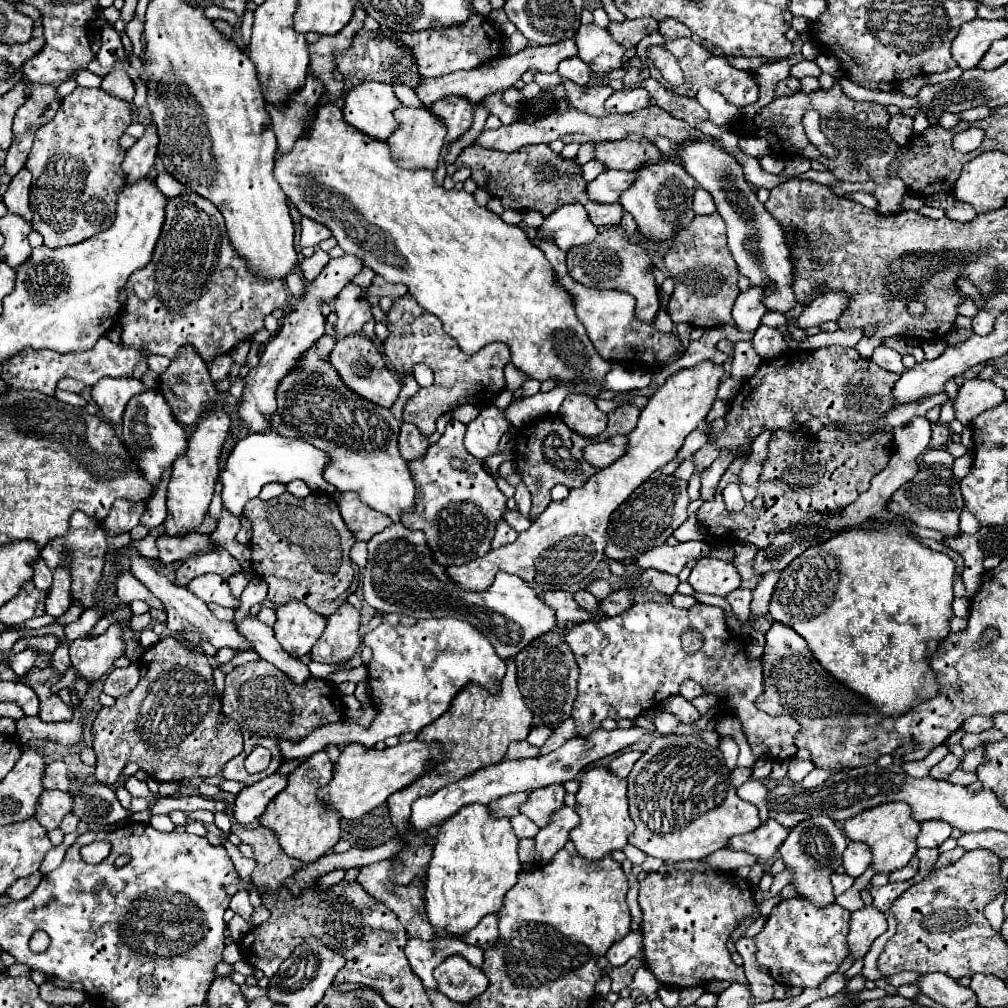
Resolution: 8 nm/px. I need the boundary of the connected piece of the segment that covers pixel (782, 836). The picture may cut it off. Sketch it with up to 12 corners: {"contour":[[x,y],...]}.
{"contour":[[769,819],[751,833],[731,837],[727,847],[759,861],[773,857],[787,827]]}

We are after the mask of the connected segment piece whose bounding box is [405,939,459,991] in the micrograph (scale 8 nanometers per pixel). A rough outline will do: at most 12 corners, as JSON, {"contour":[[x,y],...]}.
{"contour":[[409,939],[405,955],[425,989],[437,991],[433,969],[459,939]]}

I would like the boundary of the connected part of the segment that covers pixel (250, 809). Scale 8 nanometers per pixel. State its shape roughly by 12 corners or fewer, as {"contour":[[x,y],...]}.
{"contour":[[271,775],[245,787],[231,817],[249,825],[269,801],[285,789],[287,779]]}

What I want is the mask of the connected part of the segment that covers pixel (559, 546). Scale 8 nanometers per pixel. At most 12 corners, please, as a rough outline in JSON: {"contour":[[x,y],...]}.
{"contour":[[723,367],[671,375],[623,457],[549,507],[517,541],[461,567],[571,587],[605,557],[611,513],[677,455]]}

